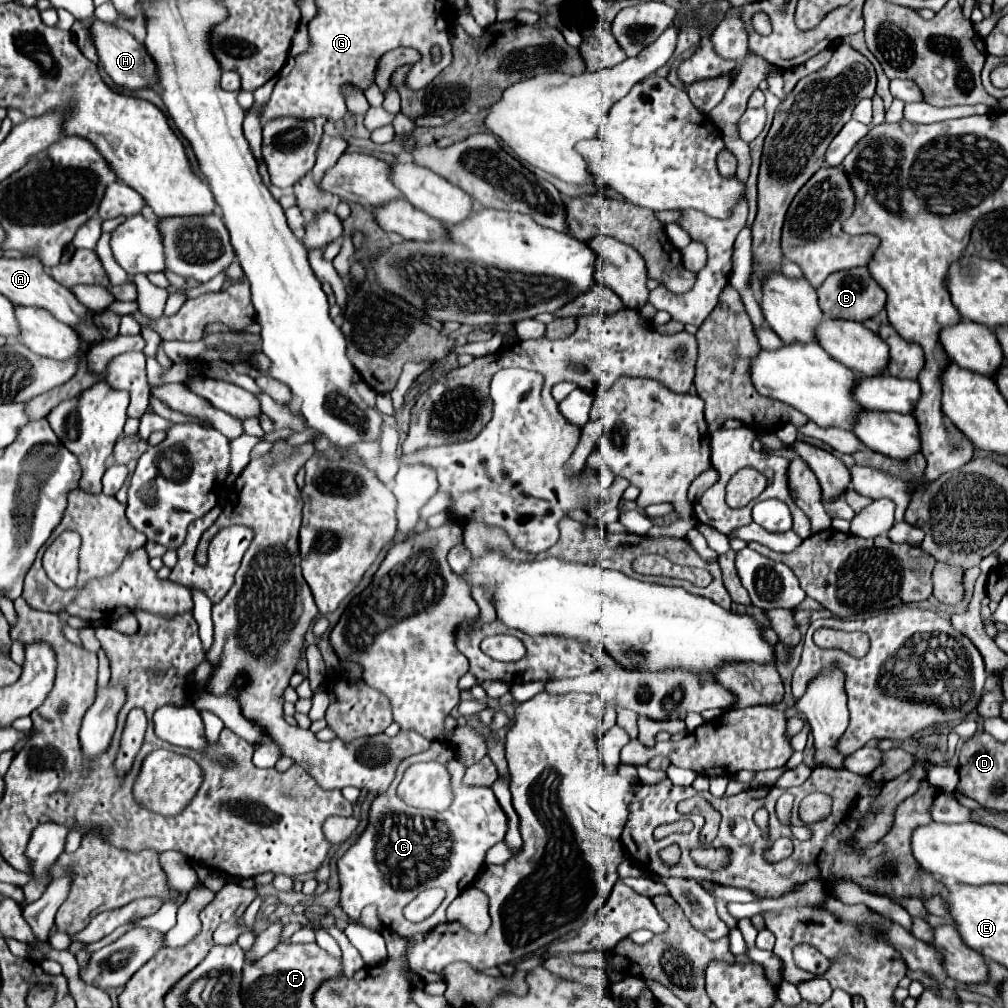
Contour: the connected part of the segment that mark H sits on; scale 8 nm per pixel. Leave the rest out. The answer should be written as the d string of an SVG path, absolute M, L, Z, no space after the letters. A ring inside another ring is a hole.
M97 17L87 21L87 29L91 31L91 41L95 43L95 49L97 49L97 55L99 55L99 61L101 61L105 73L117 85L123 85L129 89L141 89L141 87L147 87L153 77L157 77L157 69L155 69L153 59L147 55L145 47L139 45L129 31L117 27L115 23L107 25L107 23L99 21Z

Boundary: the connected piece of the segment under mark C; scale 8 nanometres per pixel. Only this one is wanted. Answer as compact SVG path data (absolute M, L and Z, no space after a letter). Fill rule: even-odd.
M433 741L425 753L411 755L401 761L389 789L373 799L369 809L369 825L355 841L355 845L351 845L337 861L341 885L339 905L349 915L349 919L357 921L363 907L377 905L383 925L405 939L421 931L431 931L439 923L447 921L445 909L463 889L473 885L475 877L483 869L487 849L503 841L507 833L507 815L503 813L493 791L489 787L463 787L463 775L465 767L455 757L453 747L441 741ZM417 761L439 761L451 773L453 803L443 813L413 809L403 801L397 801L395 789L403 777L403 771ZM429 887L445 889L445 901L425 921L407 921L403 917L403 907L415 899L417 893Z

